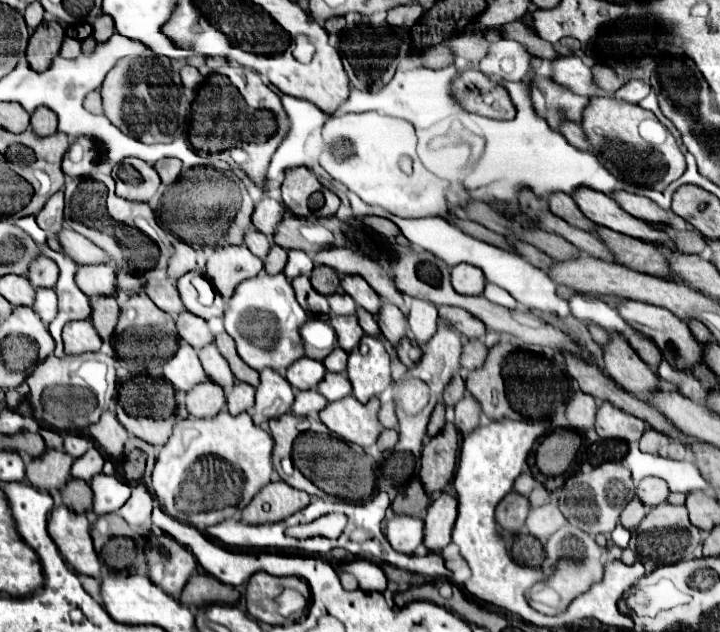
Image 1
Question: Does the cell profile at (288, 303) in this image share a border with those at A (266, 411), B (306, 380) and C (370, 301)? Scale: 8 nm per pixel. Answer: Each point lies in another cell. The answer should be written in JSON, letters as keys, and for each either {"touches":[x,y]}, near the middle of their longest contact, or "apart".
{"A":{"touches":[273,370]},"B":{"touches":[291,364]},"C":"apart"}

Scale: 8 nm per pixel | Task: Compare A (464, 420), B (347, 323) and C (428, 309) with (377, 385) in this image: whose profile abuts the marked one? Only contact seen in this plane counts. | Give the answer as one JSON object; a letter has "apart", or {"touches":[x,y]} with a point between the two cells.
{"A":"apart","B":{"touches":[358,344]},"C":"apart"}

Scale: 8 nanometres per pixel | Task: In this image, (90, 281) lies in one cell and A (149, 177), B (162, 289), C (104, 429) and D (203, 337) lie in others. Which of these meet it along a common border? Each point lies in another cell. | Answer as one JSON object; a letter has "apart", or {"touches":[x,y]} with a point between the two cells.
{"A":"apart","B":"apart","C":"apart","D":"apart"}

